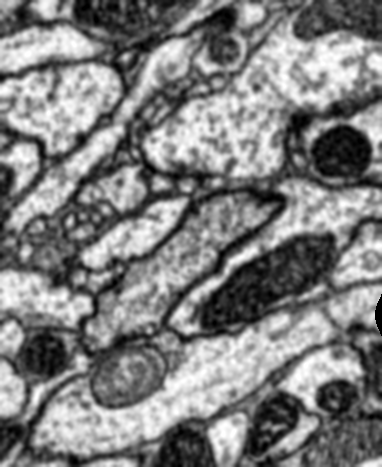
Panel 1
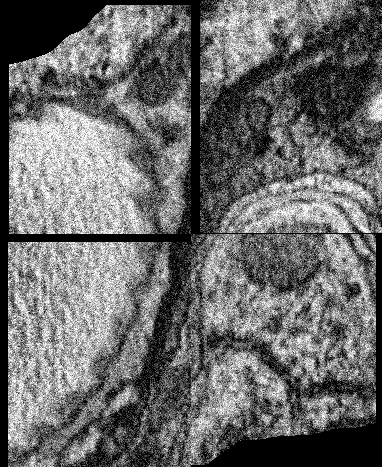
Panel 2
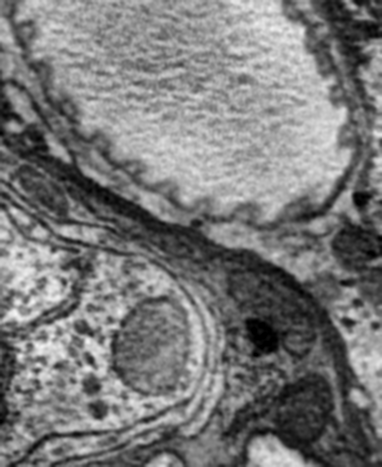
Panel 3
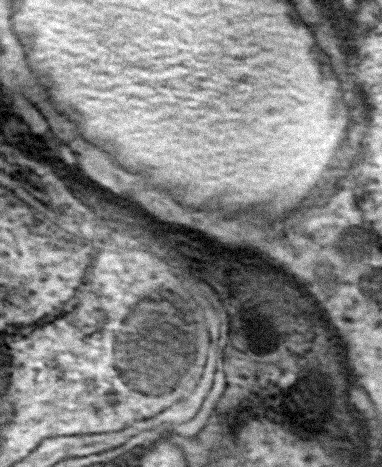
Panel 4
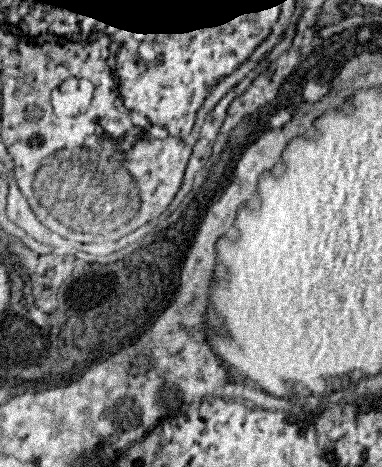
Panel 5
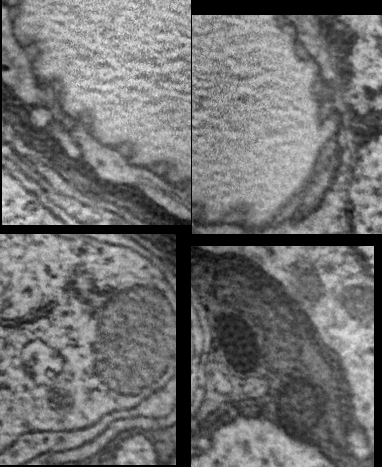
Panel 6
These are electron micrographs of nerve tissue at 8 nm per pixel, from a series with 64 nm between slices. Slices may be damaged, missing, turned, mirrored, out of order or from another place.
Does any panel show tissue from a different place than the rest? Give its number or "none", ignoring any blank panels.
1

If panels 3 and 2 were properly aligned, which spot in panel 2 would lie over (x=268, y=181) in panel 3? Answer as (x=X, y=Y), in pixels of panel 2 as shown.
(x=106, y=181)

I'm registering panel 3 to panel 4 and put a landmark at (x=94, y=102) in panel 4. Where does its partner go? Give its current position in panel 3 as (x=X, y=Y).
(x=94, y=102)

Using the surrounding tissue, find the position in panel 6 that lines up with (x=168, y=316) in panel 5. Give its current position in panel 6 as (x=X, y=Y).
(x=261, y=266)

